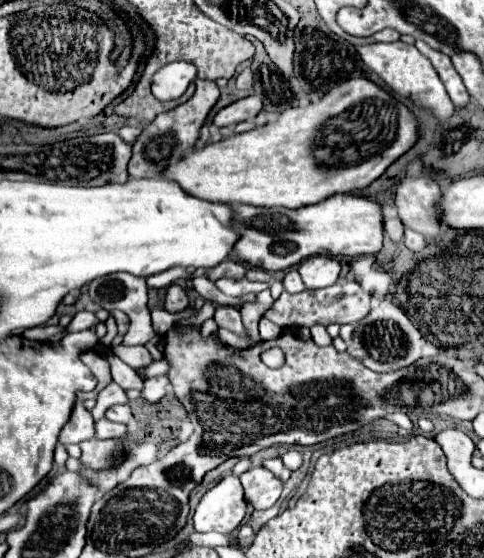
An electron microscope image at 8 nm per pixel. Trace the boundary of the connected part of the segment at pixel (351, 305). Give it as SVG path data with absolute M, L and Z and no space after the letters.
M346 281L336 283L332 287L314 289L314 291L302 291L296 295L290 295L282 291L282 295L274 301L274 305L266 311L266 317L280 325L282 329L300 329L300 327L312 327L312 325L330 325L330 323L358 323L358 319L364 319L370 313L372 295L366 293L360 283Z

